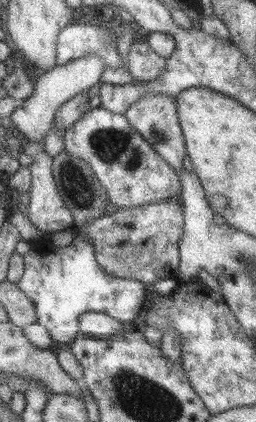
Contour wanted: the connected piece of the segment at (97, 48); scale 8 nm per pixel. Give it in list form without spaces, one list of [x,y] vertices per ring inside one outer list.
[[[67,23],[58,34],[55,66],[89,54],[97,54],[107,67],[122,67],[127,71],[115,49],[115,38],[109,29],[89,24]]]

